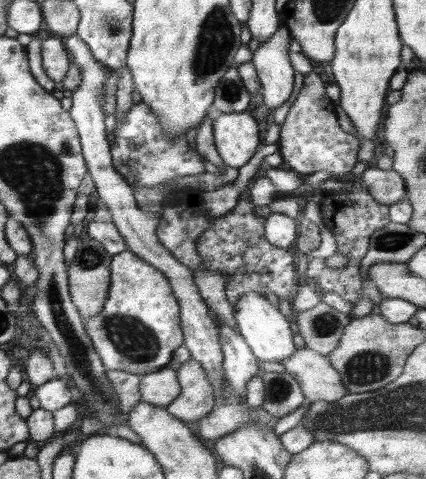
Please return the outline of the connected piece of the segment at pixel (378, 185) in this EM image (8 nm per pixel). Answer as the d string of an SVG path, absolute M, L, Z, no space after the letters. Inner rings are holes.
M367 168L359 178L365 181L365 188L371 193L379 204L391 205L400 203L401 200L408 198L408 189L405 188L405 179L401 173L395 170L385 170L380 168Z

